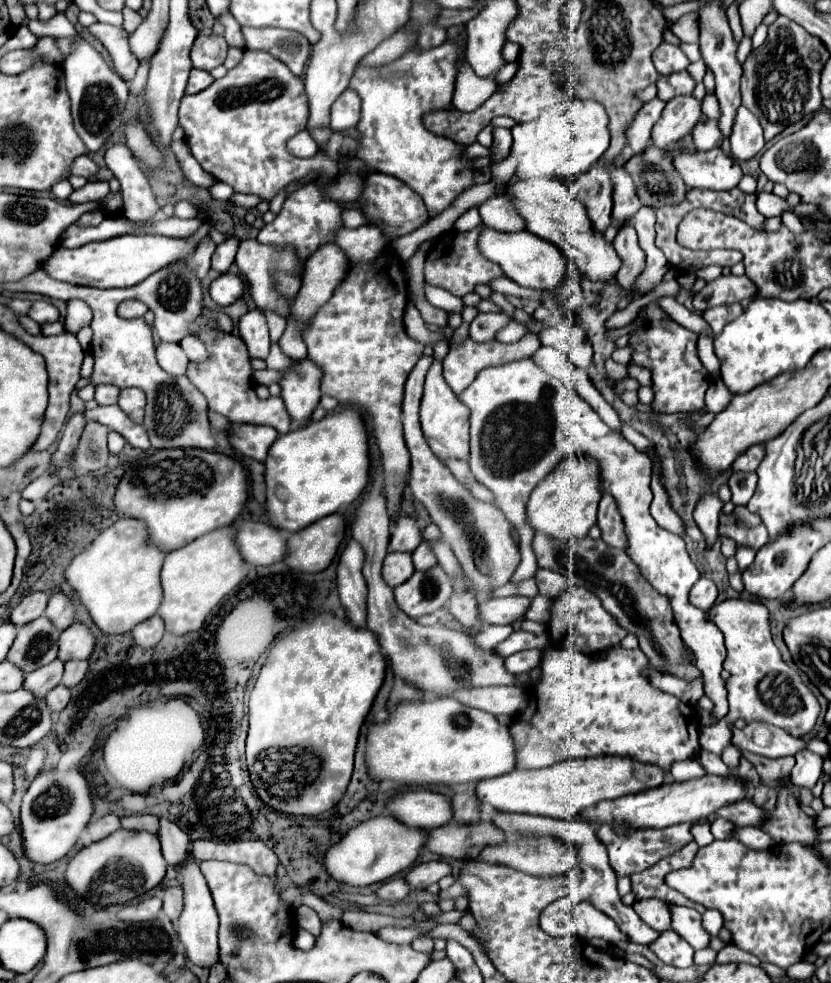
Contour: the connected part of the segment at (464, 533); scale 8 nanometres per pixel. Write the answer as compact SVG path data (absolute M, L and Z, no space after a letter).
M423 355L417 362L414 370L410 372L406 380L404 390L404 402L402 402L402 422L404 422L404 438L412 456L412 474L410 474L410 490L418 502L422 502L430 514L430 518L438 524L444 538L450 542L464 574L468 576L474 592L490 592L492 588L504 586L514 570L520 564L520 548L512 540L510 524L500 512L500 508L476 500L466 488L462 488L452 472L442 464L434 452L428 448L420 420L418 410L423 394L425 376L432 364L432 357Z

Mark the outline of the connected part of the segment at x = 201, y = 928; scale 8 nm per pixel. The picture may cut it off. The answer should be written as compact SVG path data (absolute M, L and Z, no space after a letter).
M188 858L186 864L182 868L178 868L178 872L184 876L182 888L184 888L184 912L178 920L178 936L180 942L184 944L184 950L188 954L188 958L198 964L198 966L212 966L218 960L218 942L216 942L216 934L218 934L218 914L208 890L208 884L198 868L198 862L194 858Z

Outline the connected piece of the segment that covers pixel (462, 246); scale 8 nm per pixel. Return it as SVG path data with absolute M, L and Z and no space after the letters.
M484 224L476 226L470 232L456 232L450 230L444 236L440 236L434 244L434 248L428 252L426 256L426 264L424 264L424 278L426 284L430 286L438 286L444 288L448 292L452 292L454 296L466 296L470 292L474 292L474 288L478 284L490 284L494 278L504 276L504 272L500 272L498 264L492 264L490 260L486 260L484 256L480 256L480 250L476 248L480 232L482 232Z

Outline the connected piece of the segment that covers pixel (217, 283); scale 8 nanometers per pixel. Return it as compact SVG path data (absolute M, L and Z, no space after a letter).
M220 274L216 280L212 280L210 288L210 298L220 304L220 306L228 306L232 302L236 302L242 292L244 292L244 282L240 276L234 274Z

